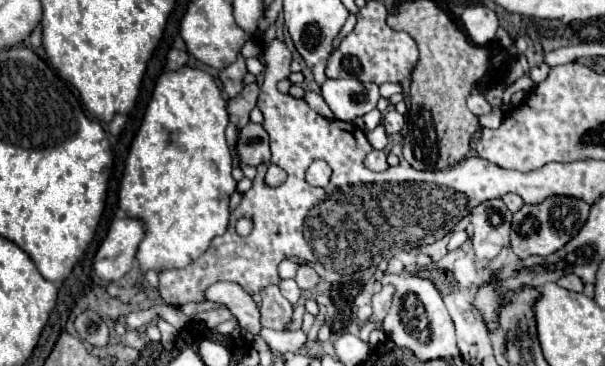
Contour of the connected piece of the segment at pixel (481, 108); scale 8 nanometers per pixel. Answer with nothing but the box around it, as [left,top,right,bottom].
[468,94,492,116]

